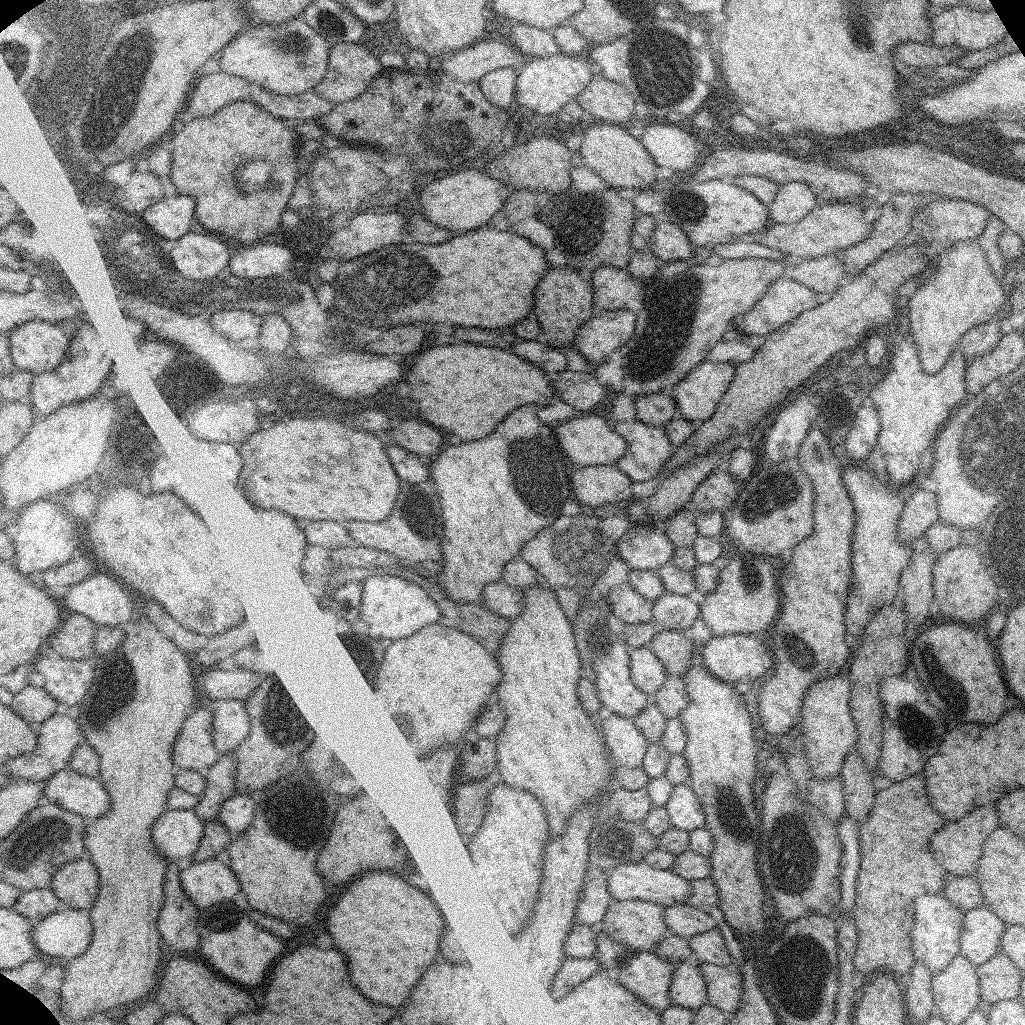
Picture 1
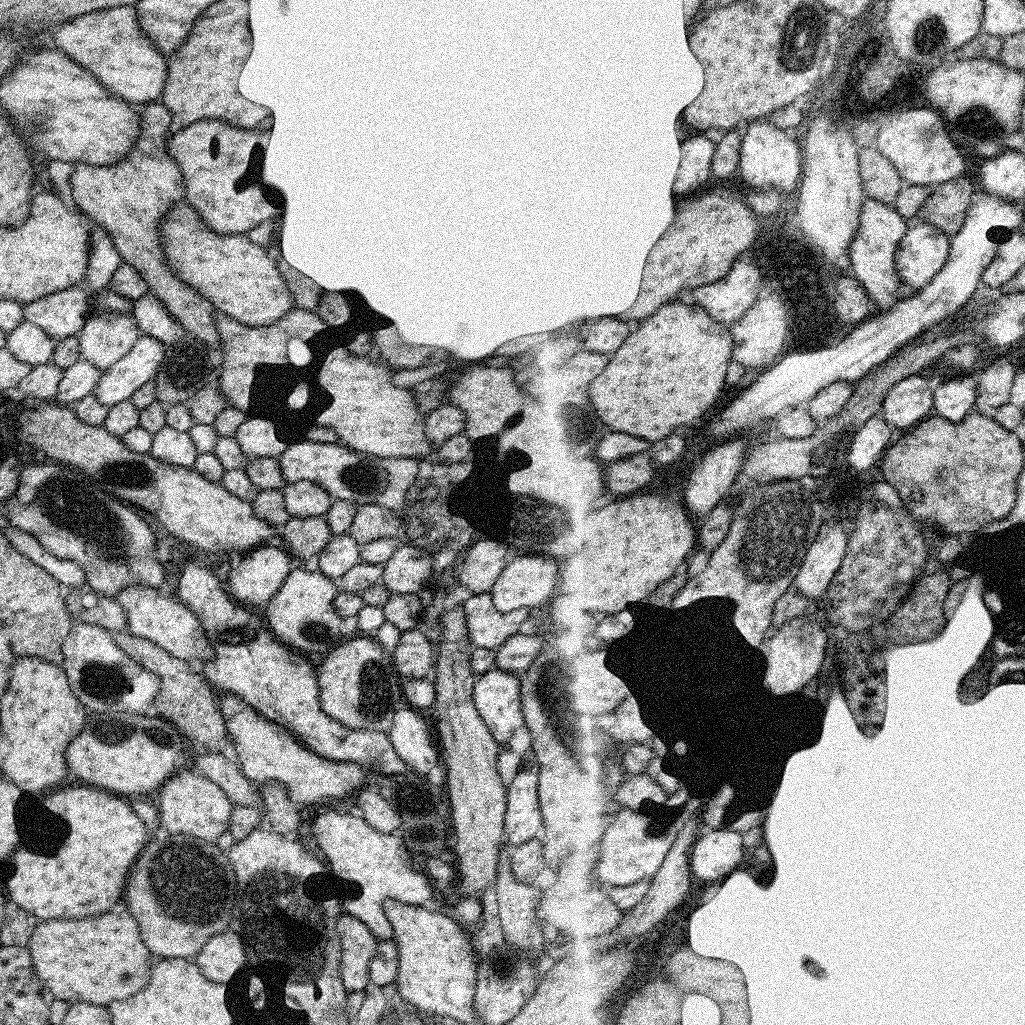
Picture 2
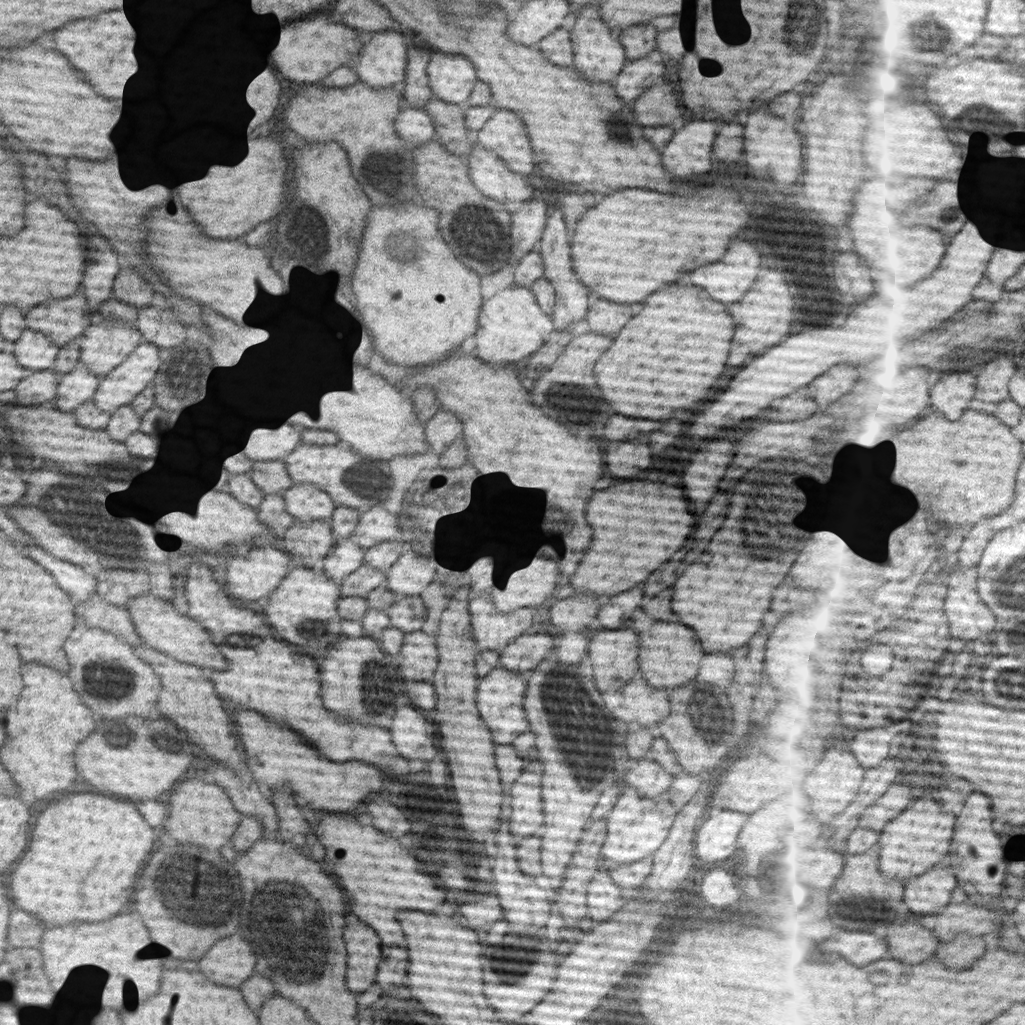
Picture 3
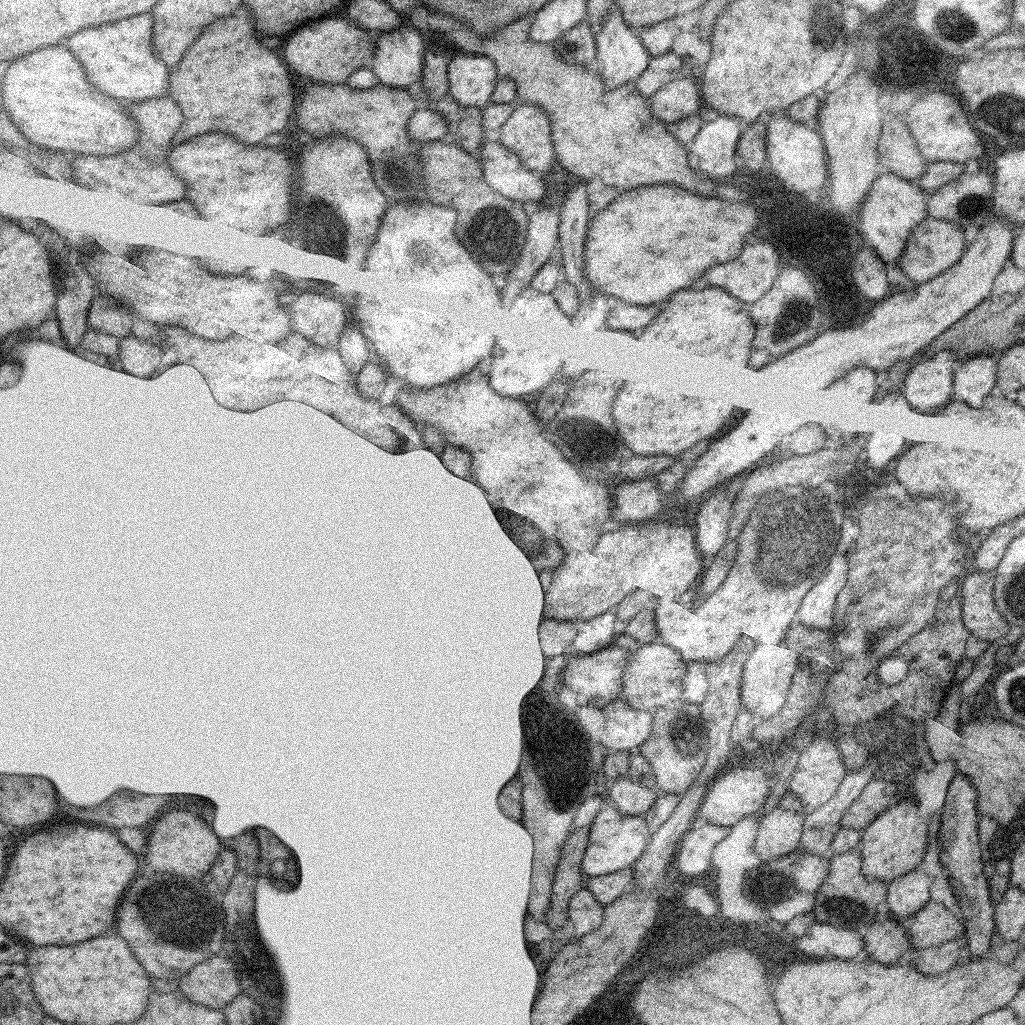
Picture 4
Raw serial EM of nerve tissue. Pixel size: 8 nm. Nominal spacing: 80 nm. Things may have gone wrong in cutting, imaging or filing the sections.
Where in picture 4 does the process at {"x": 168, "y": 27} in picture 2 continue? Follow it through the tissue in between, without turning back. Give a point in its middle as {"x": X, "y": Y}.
{"x": 178, "y": 18}

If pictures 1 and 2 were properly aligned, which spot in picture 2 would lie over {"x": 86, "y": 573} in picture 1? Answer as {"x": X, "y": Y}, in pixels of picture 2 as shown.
{"x": 713, "y": 167}

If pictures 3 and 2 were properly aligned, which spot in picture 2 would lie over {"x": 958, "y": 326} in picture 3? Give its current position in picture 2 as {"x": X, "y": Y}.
{"x": 960, "y": 328}

